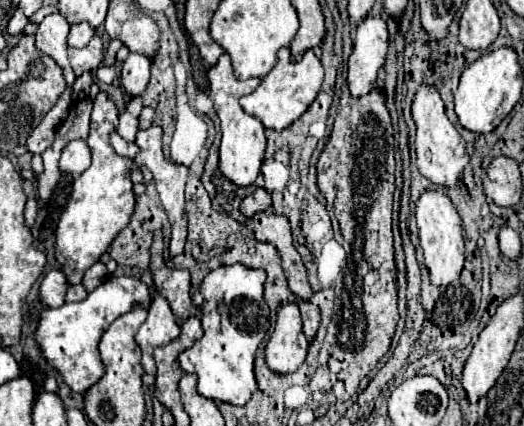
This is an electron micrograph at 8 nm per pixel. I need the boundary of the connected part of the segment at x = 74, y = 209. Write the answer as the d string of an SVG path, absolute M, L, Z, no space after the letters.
M99 93L93 103L91 127L89 127L89 137L87 137L93 163L73 183L71 199L65 211L61 213L61 219L55 231L55 237L57 237L55 259L61 265L61 273L65 275L69 285L81 283L83 273L93 263L99 261L99 257L109 249L117 233L129 225L129 219L135 209L133 183L129 179L133 161L117 155L109 145L109 133L117 127L117 123L119 123L119 113L117 113L115 103L105 93Z

